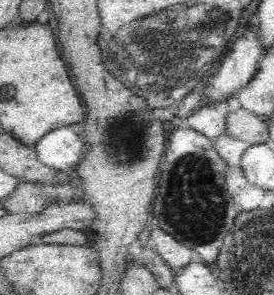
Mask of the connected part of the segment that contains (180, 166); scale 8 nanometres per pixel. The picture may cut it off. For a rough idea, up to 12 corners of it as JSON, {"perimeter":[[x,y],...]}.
{"perimeter":[[175,128],[151,204],[217,265],[241,212],[214,142]]}

